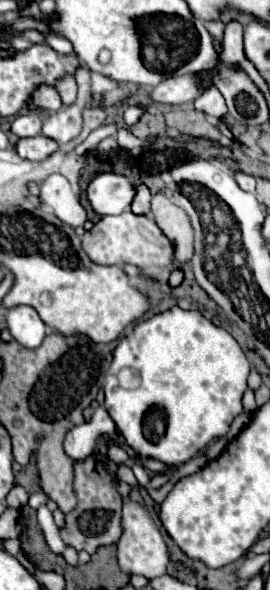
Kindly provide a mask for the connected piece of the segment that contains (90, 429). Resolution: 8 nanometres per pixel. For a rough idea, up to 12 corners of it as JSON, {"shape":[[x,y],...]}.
{"shape":[[104,407],[76,425],[64,439],[70,459],[92,455],[102,435],[116,425]]}

